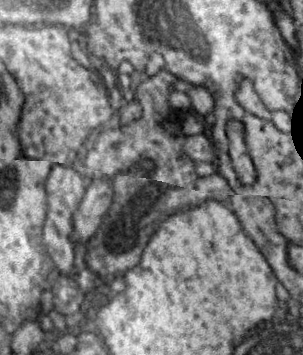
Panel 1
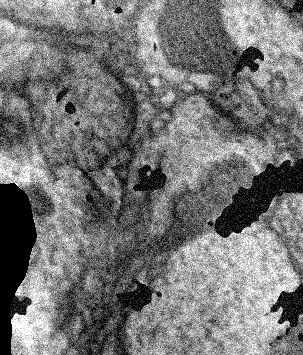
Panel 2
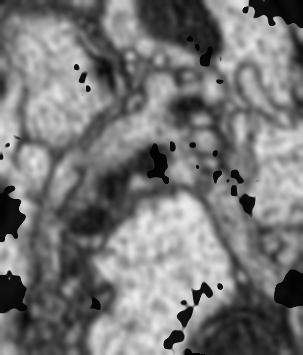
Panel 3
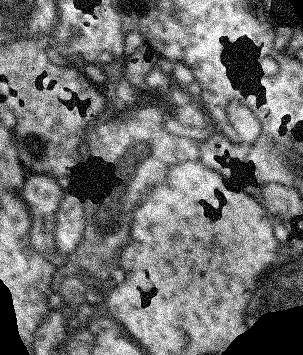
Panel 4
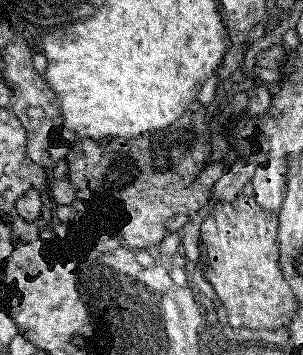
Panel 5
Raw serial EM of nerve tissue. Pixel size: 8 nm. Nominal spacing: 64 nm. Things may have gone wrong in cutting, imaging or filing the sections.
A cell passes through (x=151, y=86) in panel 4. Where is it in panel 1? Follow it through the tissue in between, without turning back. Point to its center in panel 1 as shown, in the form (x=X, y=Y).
(x=182, y=102)

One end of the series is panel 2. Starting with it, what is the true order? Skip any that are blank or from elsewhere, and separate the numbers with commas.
2, 5, 3, 1, 4

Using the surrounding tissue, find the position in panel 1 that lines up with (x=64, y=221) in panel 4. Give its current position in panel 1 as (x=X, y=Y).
(x=78, y=221)

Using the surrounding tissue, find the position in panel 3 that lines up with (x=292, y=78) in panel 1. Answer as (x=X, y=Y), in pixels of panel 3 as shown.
(x=298, y=75)

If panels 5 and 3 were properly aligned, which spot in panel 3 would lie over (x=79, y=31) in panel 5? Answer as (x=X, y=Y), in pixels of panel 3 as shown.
(x=212, y=312)

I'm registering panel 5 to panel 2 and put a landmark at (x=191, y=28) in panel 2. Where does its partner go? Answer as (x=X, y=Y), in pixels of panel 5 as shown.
(x=128, y=325)

